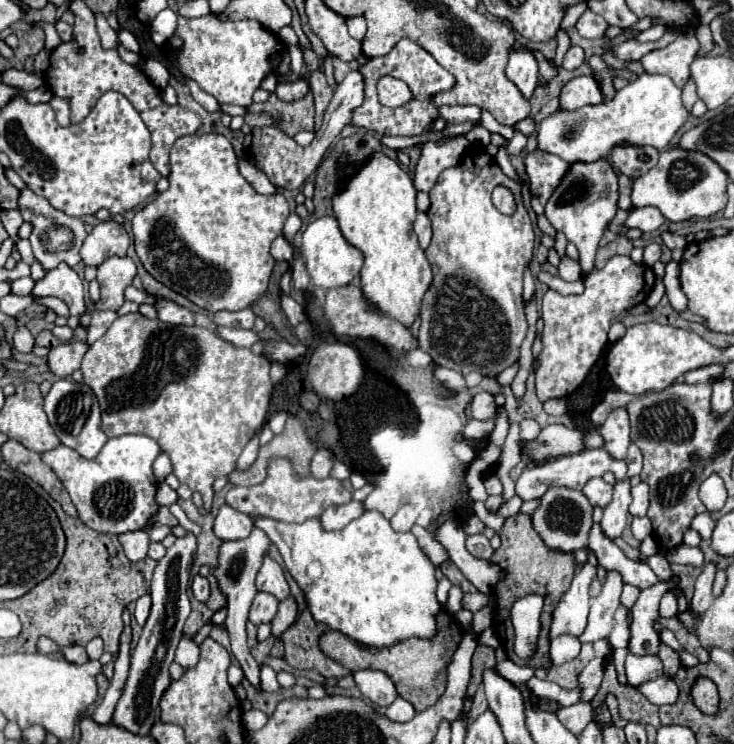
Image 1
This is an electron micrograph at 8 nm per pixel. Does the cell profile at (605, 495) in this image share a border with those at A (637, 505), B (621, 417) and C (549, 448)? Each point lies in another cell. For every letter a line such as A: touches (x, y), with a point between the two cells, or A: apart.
A: apart
B: apart
C: apart

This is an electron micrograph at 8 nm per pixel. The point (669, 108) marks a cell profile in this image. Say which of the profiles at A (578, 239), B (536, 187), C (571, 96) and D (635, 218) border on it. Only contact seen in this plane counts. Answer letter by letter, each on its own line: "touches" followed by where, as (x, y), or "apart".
A: touches (589, 162)
B: touches (554, 154)
C: touches (581, 107)
D: apart

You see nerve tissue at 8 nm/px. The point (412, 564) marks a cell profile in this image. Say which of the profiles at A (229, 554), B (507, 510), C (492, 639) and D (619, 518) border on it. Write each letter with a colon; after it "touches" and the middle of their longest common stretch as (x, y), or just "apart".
A: touches (264, 532)
B: apart
C: apart
D: apart

